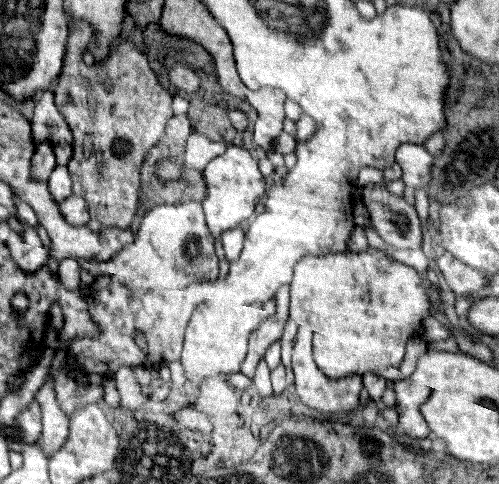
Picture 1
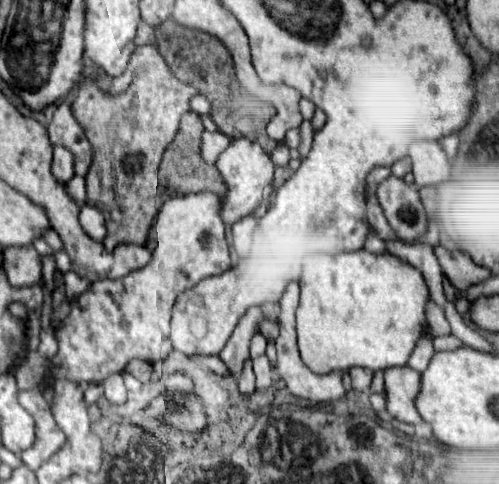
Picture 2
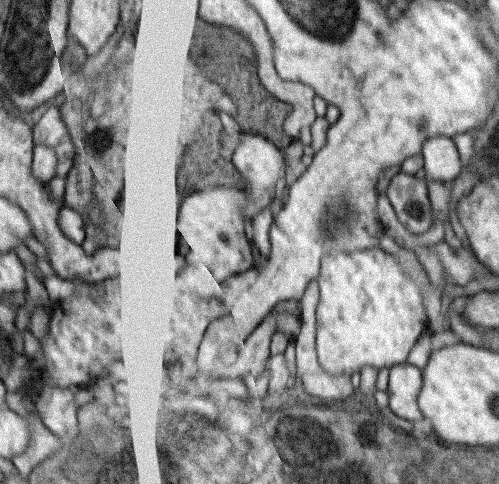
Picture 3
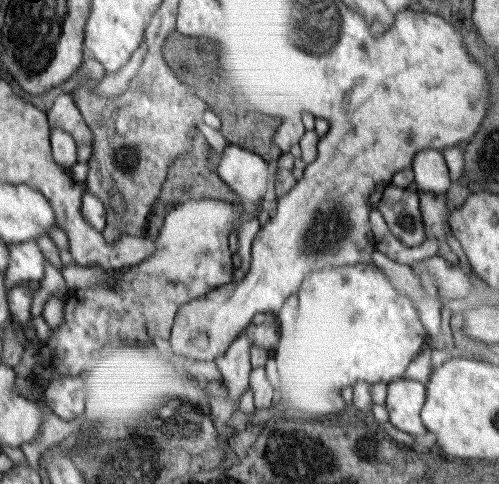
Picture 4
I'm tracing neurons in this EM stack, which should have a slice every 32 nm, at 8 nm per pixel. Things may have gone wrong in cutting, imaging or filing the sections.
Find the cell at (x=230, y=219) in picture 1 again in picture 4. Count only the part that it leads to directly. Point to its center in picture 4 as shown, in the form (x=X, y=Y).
(x=246, y=172)

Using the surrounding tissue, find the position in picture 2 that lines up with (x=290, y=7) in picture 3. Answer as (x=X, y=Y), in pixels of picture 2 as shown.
(x=272, y=10)

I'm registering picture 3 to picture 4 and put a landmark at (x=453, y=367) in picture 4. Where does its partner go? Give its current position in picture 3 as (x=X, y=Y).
(x=451, y=353)

